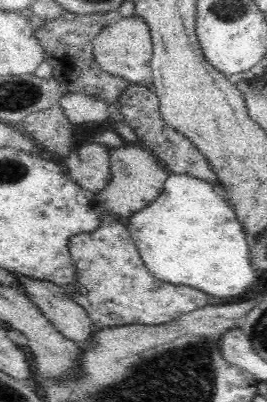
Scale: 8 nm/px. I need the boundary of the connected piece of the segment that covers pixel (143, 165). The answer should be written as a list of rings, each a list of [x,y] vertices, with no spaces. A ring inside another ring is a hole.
[[[126,143],[121,147],[109,147],[111,177],[108,184],[94,193],[88,192],[87,196],[93,204],[94,210],[99,215],[110,214],[115,218],[130,218],[132,214],[148,208],[152,201],[160,196],[164,190],[166,179],[170,170],[156,157],[150,154],[146,145]]]

